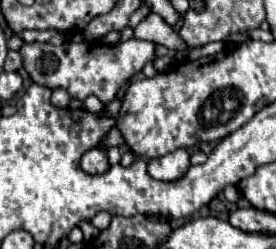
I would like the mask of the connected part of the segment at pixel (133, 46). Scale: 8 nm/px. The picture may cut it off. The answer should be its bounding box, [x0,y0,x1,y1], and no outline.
[20,40,156,104]

